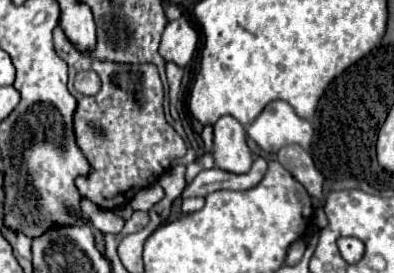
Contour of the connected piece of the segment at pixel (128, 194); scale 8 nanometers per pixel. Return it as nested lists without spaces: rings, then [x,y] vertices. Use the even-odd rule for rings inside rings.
[[[61,28],[55,30],[55,48],[69,64],[69,90],[75,94],[79,104],[75,114],[77,144],[95,168],[89,178],[77,180],[77,188],[103,210],[121,208],[129,204],[141,188],[157,182],[171,162],[187,152],[183,138],[165,120],[159,72],[155,64],[117,64],[79,52],[75,44],[63,36]],[[79,68],[99,74],[101,90],[97,96],[83,96],[73,90],[73,76]]]

